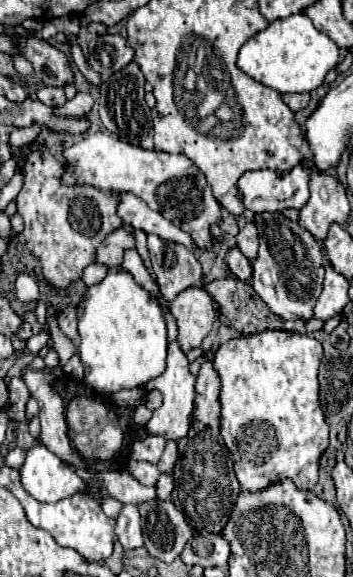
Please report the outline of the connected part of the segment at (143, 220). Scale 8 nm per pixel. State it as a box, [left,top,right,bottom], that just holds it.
[118,193,196,251]

